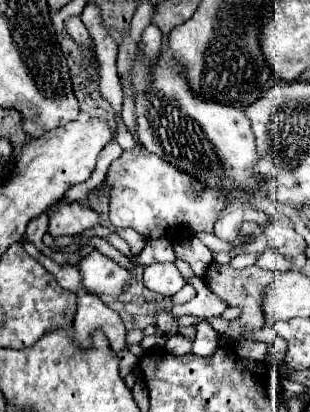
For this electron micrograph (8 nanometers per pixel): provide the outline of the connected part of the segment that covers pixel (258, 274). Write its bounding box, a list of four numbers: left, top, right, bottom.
[204,262,274,328]

